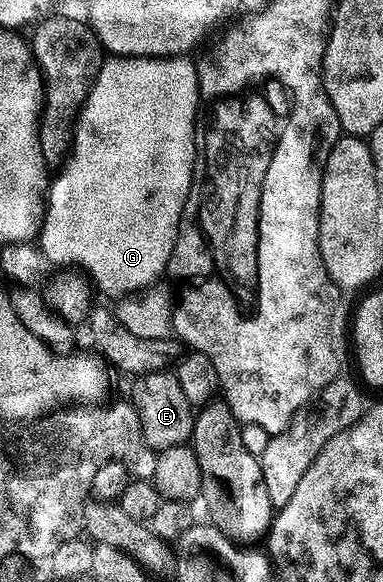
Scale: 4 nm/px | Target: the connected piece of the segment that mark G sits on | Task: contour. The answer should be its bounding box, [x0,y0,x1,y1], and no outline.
[37,55,199,299]

